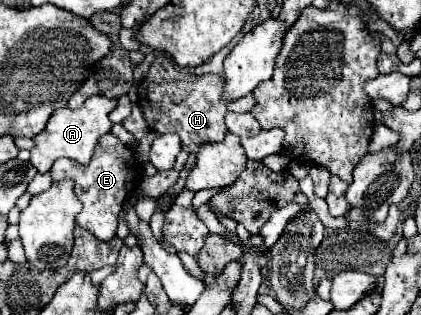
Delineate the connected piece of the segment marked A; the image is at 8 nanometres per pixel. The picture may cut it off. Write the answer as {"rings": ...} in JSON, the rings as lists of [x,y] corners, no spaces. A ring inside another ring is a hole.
{"rings":[[[92,96],[78,110],[60,108],[56,112],[52,112],[46,128],[32,138],[36,142],[36,146],[32,148],[32,158],[30,158],[34,168],[40,174],[44,174],[44,172],[50,170],[50,166],[58,158],[72,158],[80,164],[88,162],[92,158],[92,152],[94,152],[94,146],[96,146],[98,138],[108,134],[110,128],[112,128],[112,122],[108,120],[108,114],[116,108],[116,104],[118,104],[118,100],[110,100],[106,96]]]}

